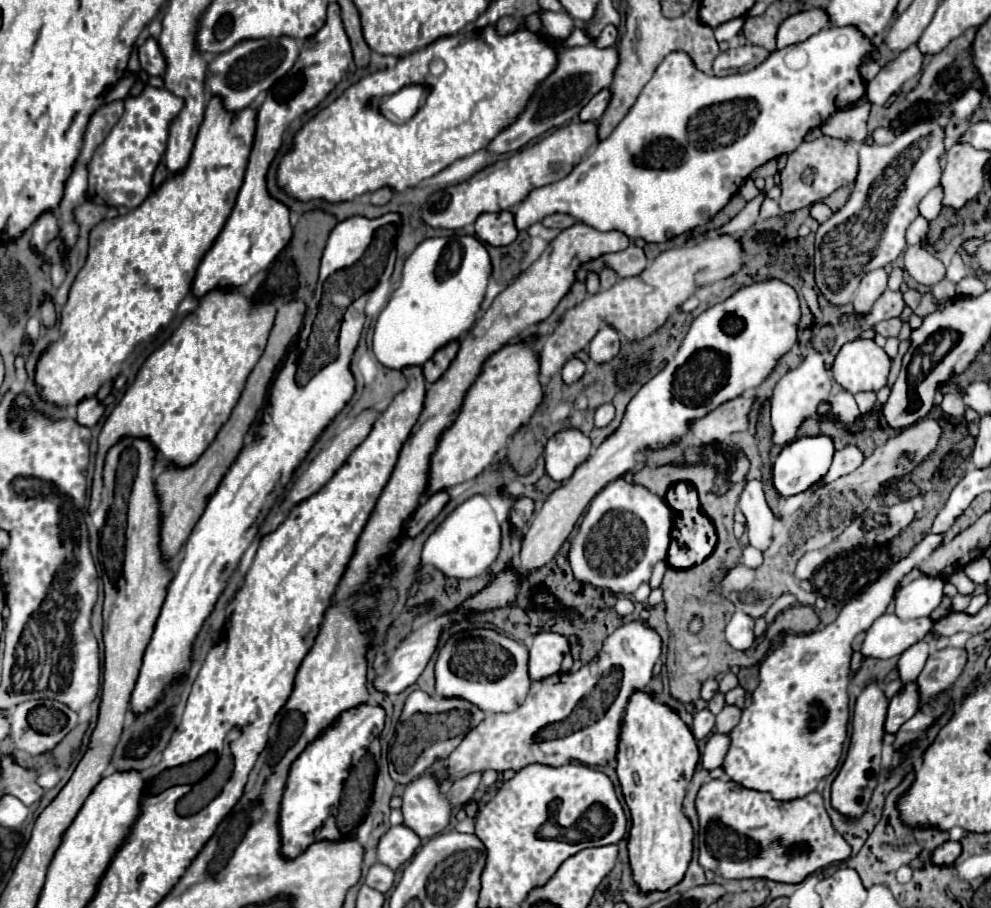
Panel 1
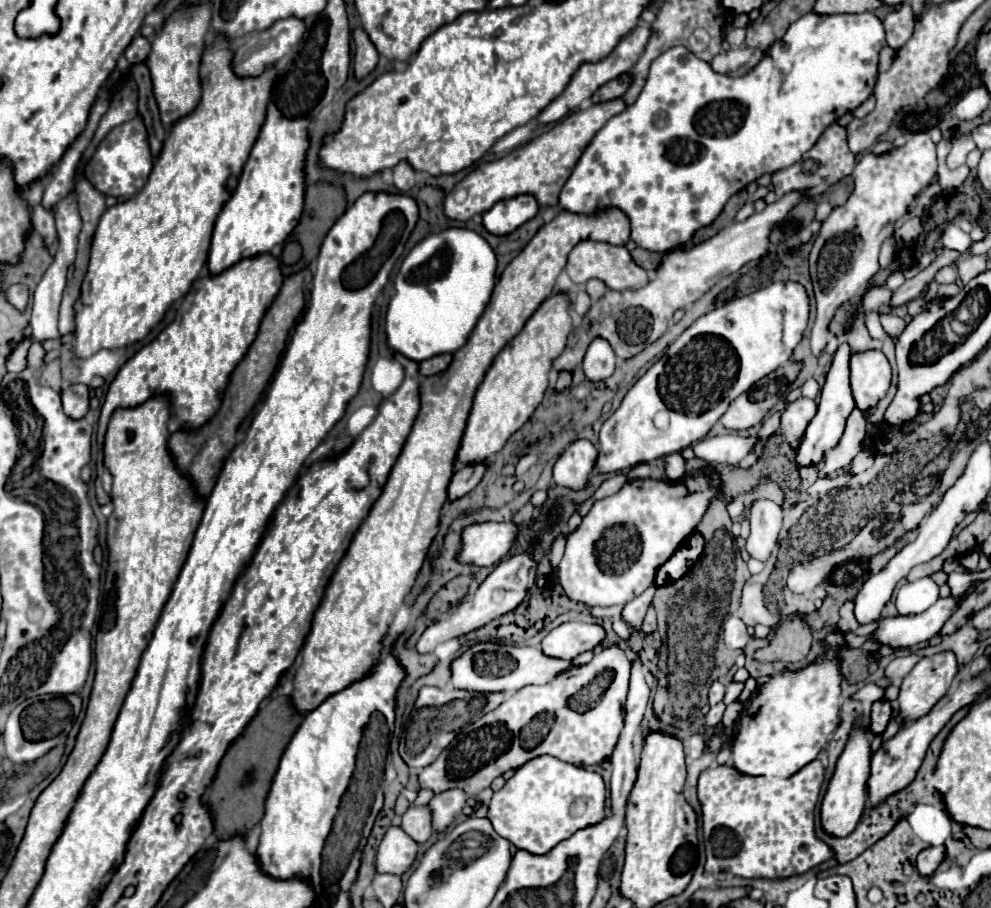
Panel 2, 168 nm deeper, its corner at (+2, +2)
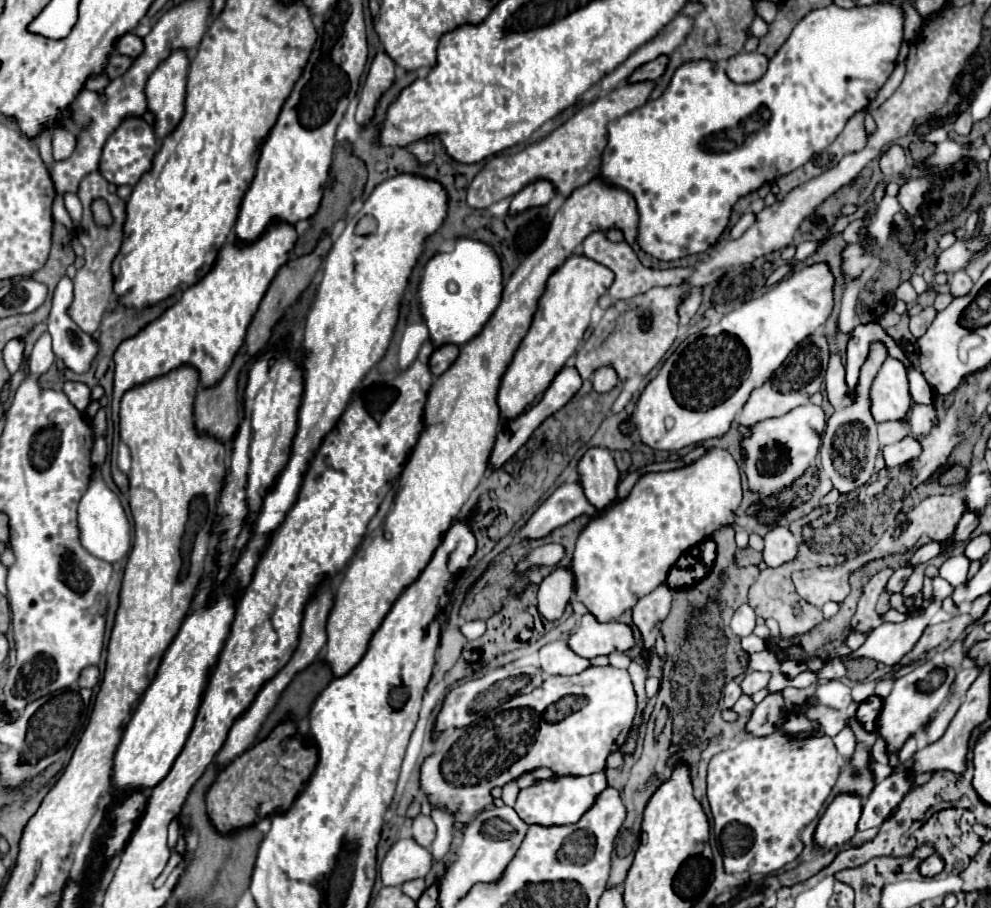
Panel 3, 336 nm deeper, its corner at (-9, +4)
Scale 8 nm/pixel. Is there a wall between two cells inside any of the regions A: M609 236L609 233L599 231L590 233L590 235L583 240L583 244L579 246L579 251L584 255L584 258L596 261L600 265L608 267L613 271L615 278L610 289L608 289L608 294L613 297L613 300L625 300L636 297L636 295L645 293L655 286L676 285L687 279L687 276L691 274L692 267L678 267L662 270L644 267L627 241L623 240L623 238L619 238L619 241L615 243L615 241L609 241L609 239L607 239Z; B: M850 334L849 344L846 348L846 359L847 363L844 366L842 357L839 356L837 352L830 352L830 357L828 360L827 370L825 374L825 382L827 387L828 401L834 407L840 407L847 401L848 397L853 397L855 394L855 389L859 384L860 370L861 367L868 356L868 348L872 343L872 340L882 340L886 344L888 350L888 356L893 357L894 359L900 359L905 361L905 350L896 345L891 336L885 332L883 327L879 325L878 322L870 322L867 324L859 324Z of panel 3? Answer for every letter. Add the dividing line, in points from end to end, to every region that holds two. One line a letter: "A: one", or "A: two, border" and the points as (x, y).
A: one
B: two, border (844, 366), (844, 383), (849, 396)

